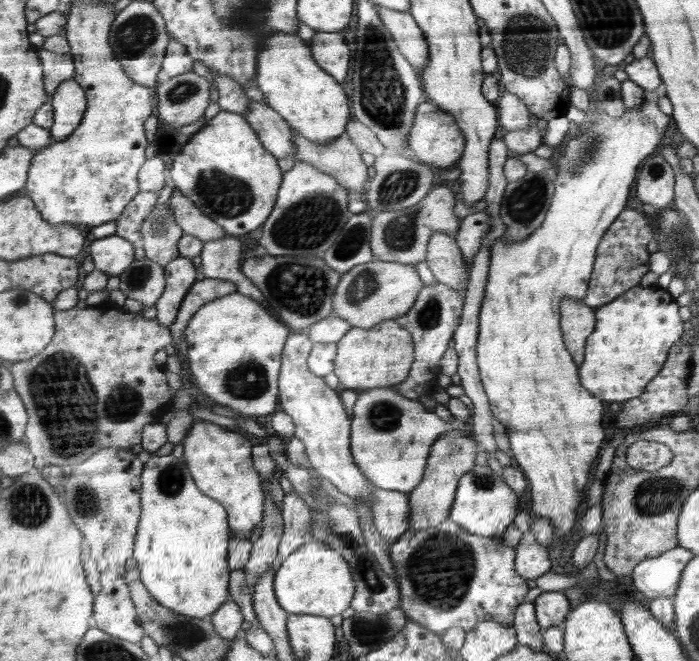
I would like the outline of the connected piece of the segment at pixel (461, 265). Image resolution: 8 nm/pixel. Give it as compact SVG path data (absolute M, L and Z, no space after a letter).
M444 232L435 233L427 249L426 264L437 282L454 289L467 286L467 261L458 240Z

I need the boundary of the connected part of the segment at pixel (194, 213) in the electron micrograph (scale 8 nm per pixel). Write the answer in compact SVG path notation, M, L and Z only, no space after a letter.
M176 186L169 198L170 209L178 226L185 232L202 240L203 243L220 240L227 231L215 219L208 218L187 195Z

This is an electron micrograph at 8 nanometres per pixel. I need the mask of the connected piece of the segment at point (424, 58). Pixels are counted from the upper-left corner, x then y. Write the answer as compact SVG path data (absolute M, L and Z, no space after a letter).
M380 4L376 6L376 11L404 58L418 73L426 69L431 58L430 43L424 40L425 34L422 34L415 18L409 12L390 10Z

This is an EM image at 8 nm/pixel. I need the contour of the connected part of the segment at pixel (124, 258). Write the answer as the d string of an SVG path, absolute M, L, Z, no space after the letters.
M120 235L91 239L88 248L95 269L108 276L120 276L130 268L132 261L135 260L135 244Z

